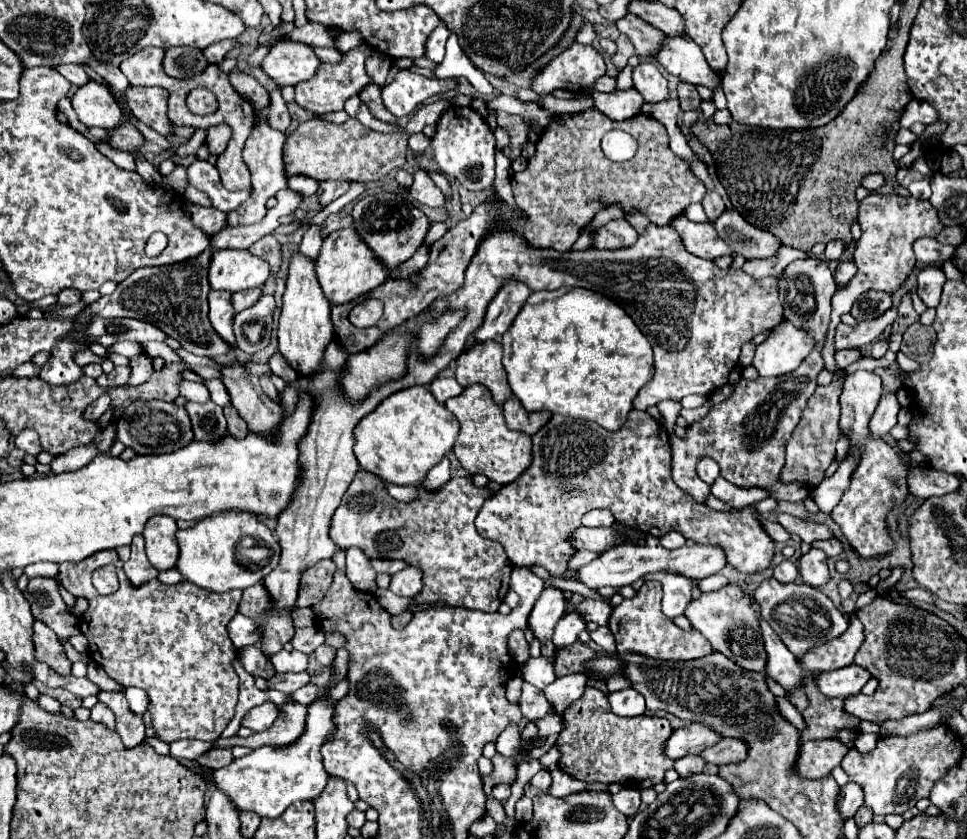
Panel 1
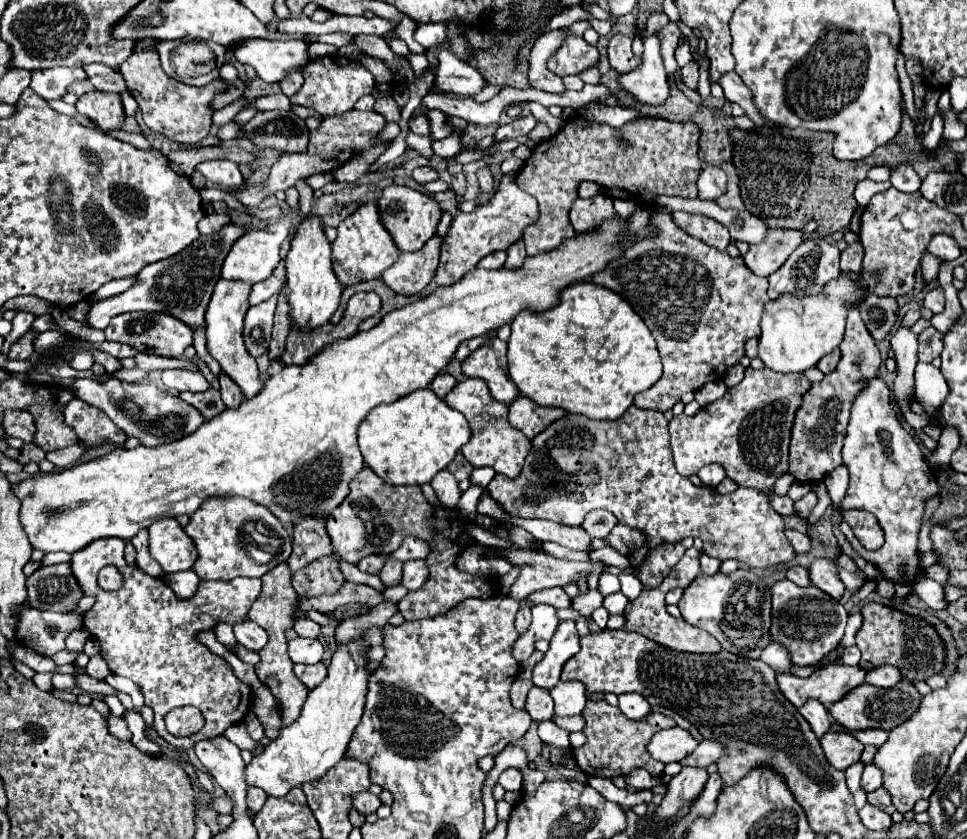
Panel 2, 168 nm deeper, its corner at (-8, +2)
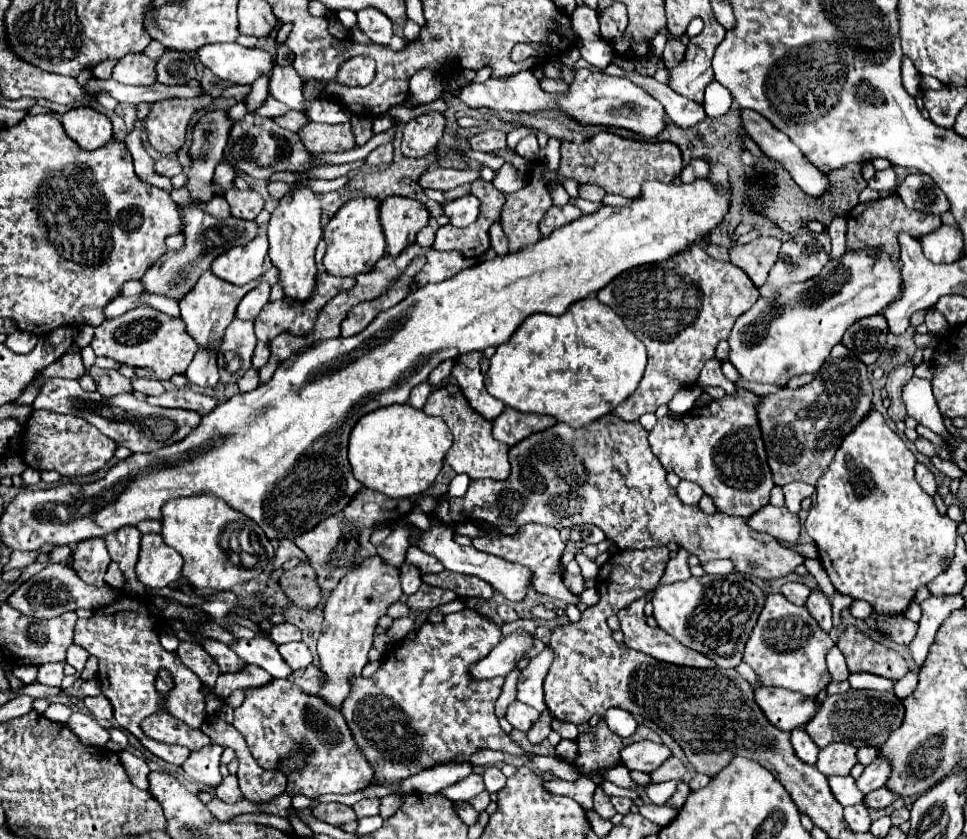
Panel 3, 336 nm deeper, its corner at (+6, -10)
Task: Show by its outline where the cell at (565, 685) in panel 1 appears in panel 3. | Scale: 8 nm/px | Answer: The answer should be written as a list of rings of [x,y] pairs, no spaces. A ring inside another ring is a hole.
[[[544,710],[542,714],[540,714],[540,718],[536,720],[536,724],[528,730],[528,740],[530,740],[530,744],[540,744],[542,740],[546,740],[548,738],[548,734],[550,734],[550,724],[552,724],[552,714],[548,712],[548,710]]]

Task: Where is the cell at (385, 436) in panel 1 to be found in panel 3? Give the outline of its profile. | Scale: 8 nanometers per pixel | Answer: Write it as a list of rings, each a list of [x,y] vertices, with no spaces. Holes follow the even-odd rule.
[[[392,404],[362,416],[350,432],[348,460],[352,474],[366,488],[390,498],[422,494],[438,476],[444,456],[452,446],[452,434],[444,420],[430,418],[410,404]]]

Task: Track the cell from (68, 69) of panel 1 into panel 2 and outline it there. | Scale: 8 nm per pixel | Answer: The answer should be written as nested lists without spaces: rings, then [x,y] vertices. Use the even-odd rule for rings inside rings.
[[[88,64],[88,66],[84,66],[84,72],[96,90],[118,92],[118,94],[122,94],[126,90],[124,78],[118,72],[114,72],[112,68],[106,68],[102,64]]]

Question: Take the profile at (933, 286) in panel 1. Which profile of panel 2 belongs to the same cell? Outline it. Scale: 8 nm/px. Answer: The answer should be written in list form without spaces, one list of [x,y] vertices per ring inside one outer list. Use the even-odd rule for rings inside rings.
[[[936,286],[930,292],[926,292],[926,296],[924,296],[924,308],[932,310],[934,314],[944,310],[944,290],[942,290],[942,286]]]

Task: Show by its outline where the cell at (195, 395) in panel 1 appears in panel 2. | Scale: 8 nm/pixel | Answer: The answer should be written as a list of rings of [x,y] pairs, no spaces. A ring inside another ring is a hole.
[[[164,370],[162,372],[162,382],[174,394],[180,394],[184,390],[204,392],[206,388],[210,388],[208,380],[202,374],[186,372],[186,370]]]

